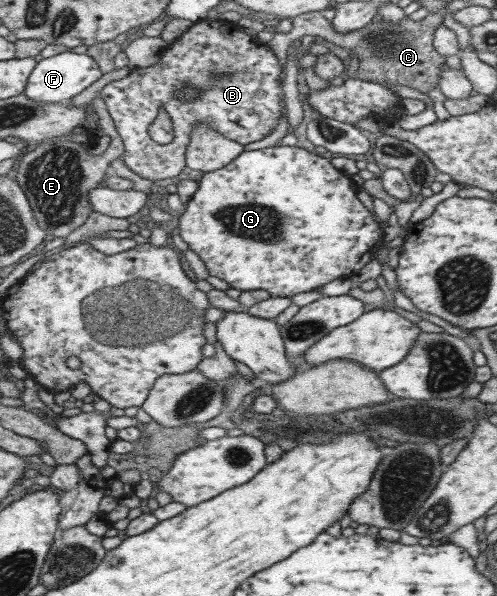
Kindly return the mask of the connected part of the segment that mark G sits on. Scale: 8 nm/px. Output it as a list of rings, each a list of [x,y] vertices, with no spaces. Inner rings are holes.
[[[308,145],[242,152],[222,169],[204,172],[198,185],[173,227],[180,231],[189,249],[204,261],[209,275],[226,281],[232,289],[263,289],[271,297],[321,290],[338,277],[358,274],[366,263],[375,259],[382,245],[380,221],[358,199],[356,184],[350,176],[334,168],[330,159],[318,156]]]

